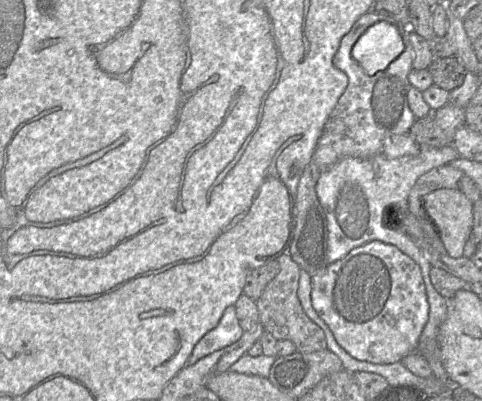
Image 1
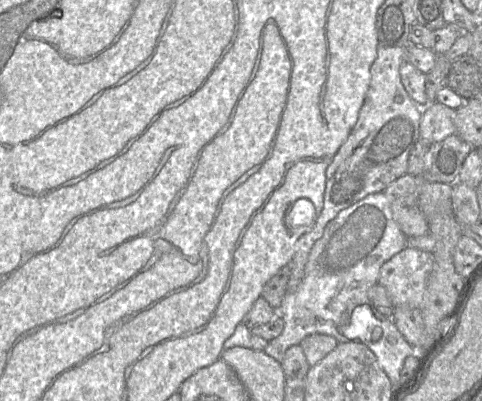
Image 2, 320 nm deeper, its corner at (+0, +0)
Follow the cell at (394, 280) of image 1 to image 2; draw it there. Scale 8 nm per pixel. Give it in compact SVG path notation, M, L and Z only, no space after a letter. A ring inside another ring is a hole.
M407 246L382 265L378 284L386 289L394 308L397 306L408 306L419 309L433 265L433 252L426 252Z

